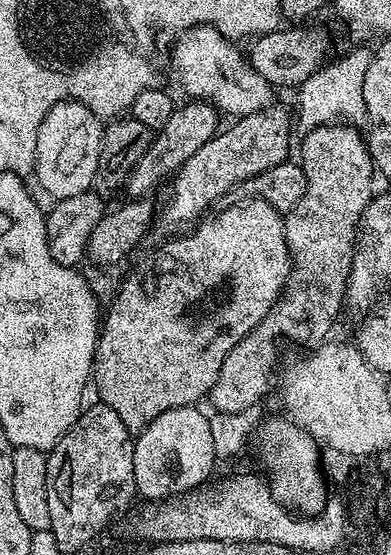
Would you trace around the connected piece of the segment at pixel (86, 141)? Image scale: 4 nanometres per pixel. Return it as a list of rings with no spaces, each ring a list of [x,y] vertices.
[[[69,99],[50,107],[46,119],[42,119],[38,127],[34,178],[52,199],[82,195],[93,188],[92,180],[97,180],[100,171],[103,134],[101,118],[80,101]]]

